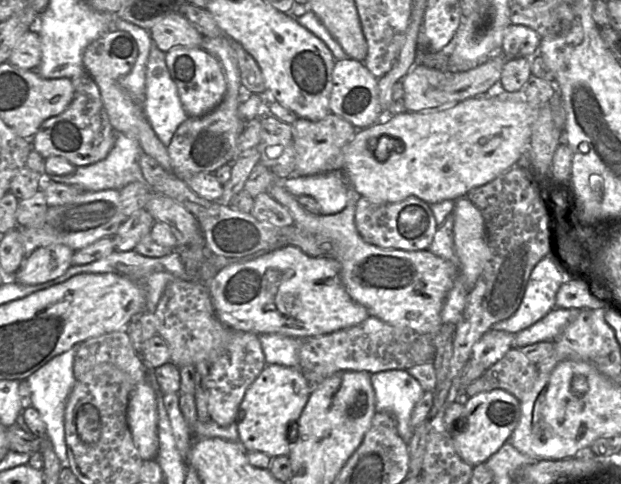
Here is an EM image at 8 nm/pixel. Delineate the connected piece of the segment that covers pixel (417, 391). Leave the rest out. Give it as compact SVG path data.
M389 370L372 374L371 384L375 393L376 411L393 416L399 435L408 444L407 415L410 414L407 414L405 407L416 404L425 390L407 370Z

